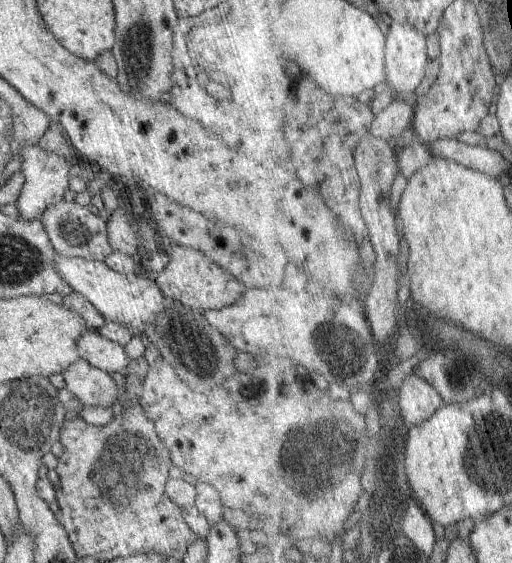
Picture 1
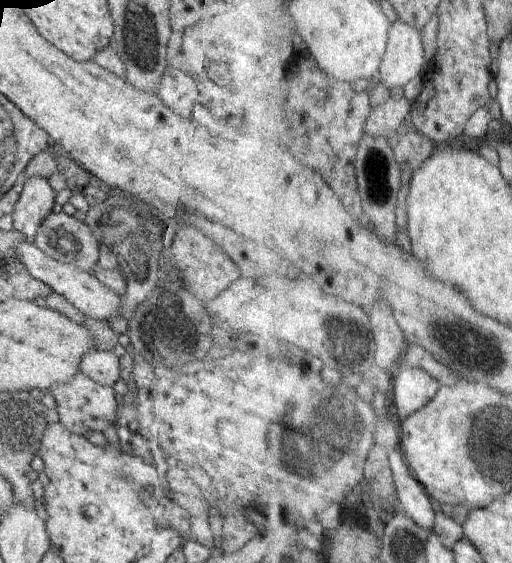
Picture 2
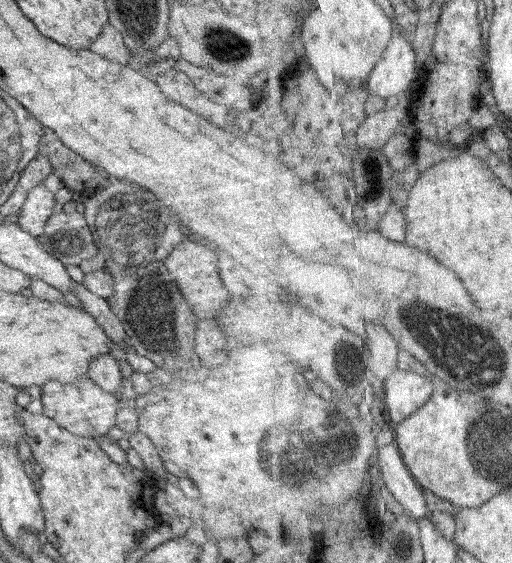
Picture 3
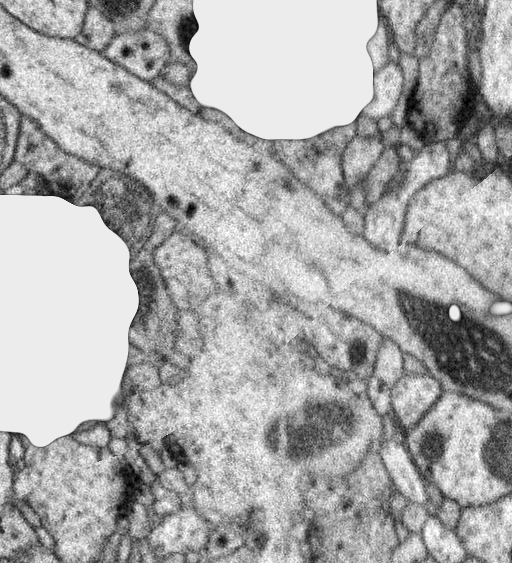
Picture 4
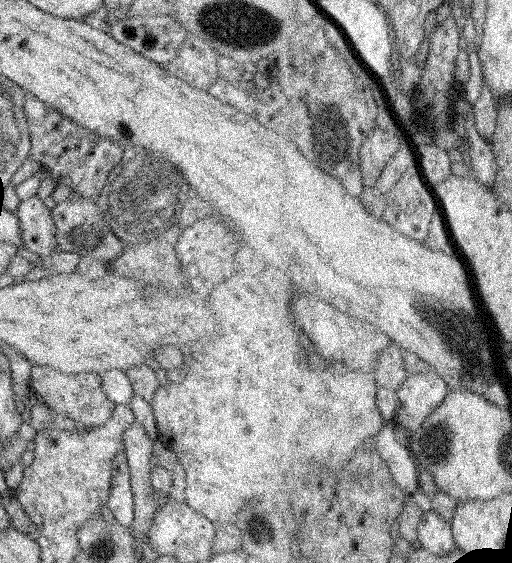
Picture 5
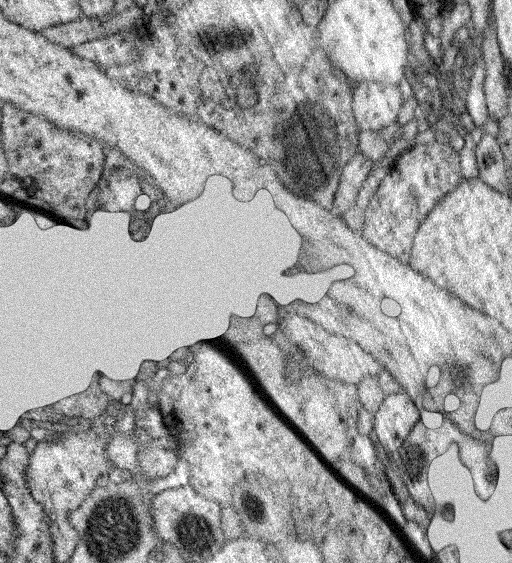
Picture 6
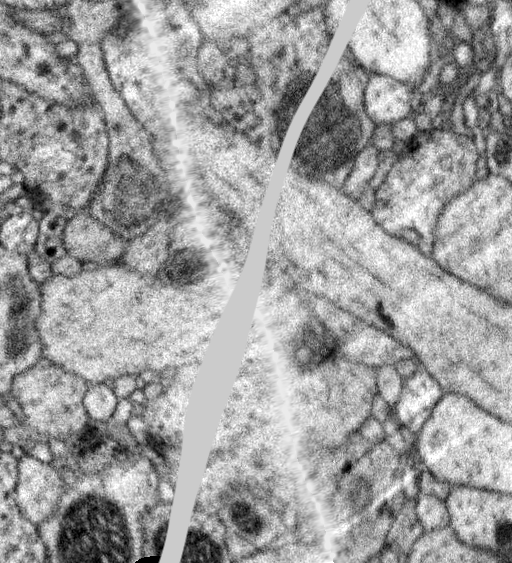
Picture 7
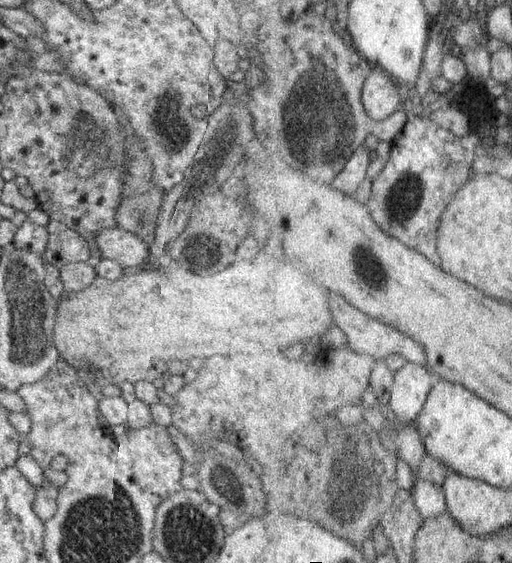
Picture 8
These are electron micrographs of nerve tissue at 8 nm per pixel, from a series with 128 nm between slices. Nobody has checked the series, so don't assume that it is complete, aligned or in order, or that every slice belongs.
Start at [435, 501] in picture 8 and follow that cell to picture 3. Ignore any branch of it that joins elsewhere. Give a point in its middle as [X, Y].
[442, 555]

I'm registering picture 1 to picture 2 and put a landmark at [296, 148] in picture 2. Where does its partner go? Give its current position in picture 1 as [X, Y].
[295, 159]

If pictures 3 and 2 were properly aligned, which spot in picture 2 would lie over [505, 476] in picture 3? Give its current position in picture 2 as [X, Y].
[507, 474]

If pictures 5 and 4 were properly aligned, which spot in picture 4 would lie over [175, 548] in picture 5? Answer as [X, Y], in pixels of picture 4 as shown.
[179, 545]

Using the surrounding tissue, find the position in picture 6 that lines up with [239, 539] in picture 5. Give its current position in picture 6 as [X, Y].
[243, 530]

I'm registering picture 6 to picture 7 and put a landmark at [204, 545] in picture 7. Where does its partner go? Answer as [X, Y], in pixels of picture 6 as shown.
[204, 520]

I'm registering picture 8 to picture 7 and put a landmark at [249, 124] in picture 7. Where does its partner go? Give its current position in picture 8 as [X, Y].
[259, 124]

